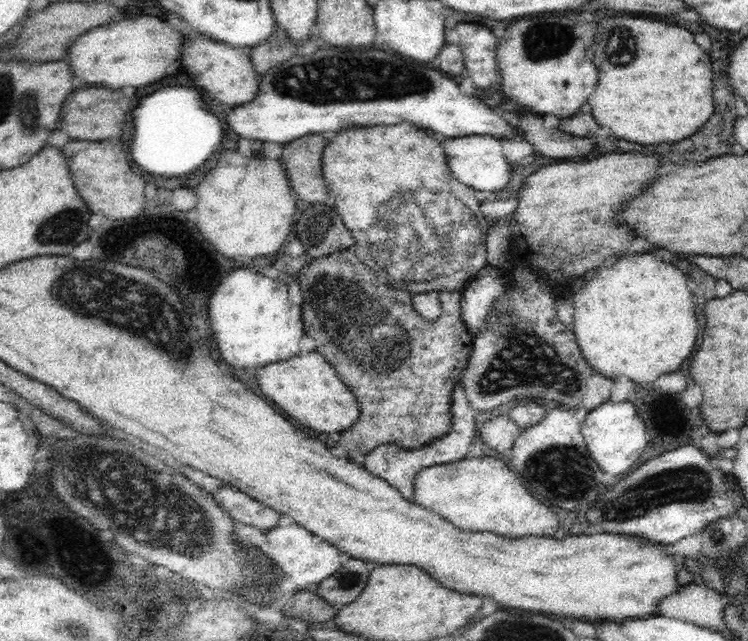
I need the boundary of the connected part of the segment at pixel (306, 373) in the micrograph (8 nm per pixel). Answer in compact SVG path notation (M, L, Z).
M315 350L270 364L258 369L255 374L258 388L266 399L272 400L291 420L316 432L341 433L357 421L360 412L357 397L350 392L349 385L341 380L336 369Z

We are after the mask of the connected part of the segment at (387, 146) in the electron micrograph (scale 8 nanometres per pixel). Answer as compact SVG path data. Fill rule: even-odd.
M409 121L392 124L390 126L362 126L362 128L344 128L340 132L332 134L326 148L322 152L322 170L323 177L327 182L329 194L334 196L333 207L320 207L319 204L313 204L310 208L302 212L293 227L296 237L304 245L305 255L310 260L323 258L339 251L353 248L357 252L362 264L374 270L374 276L378 276L378 281L384 280L390 288L406 290L412 295L419 293L442 293L442 292L462 292L469 284L470 280L476 276L488 264L487 262L487 232L488 225L484 222L484 216L481 211L481 202L474 197L474 189L464 184L460 184L450 170L448 159L444 147L438 143L432 133L422 130Z

